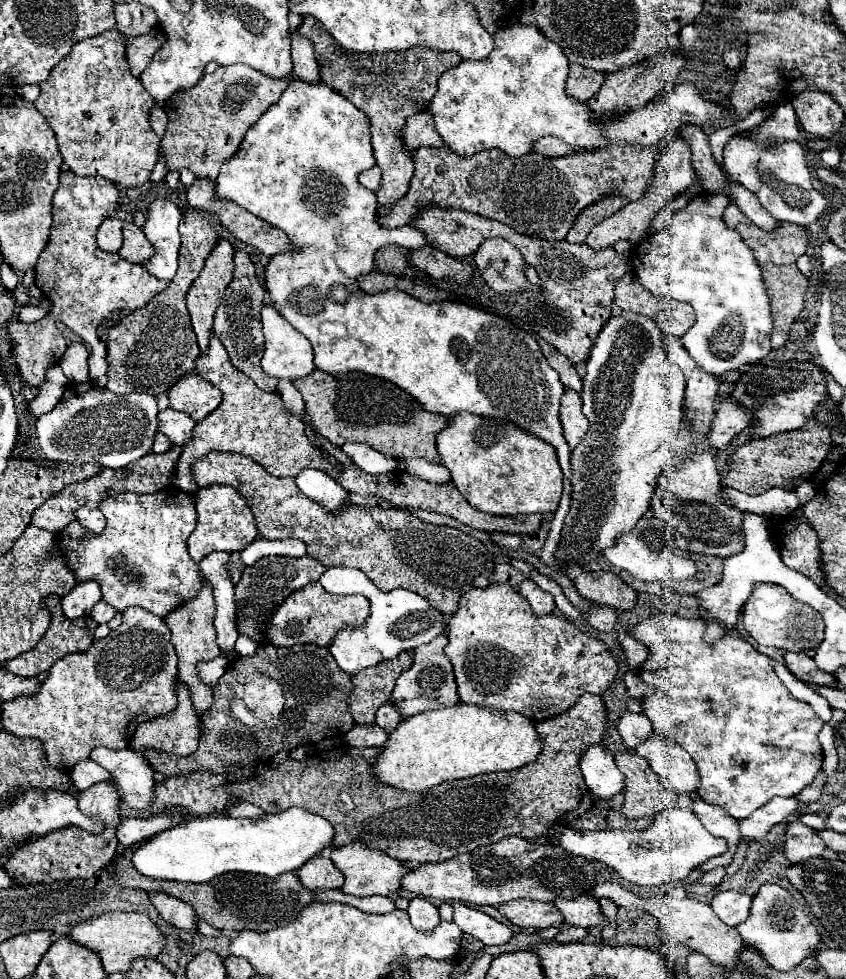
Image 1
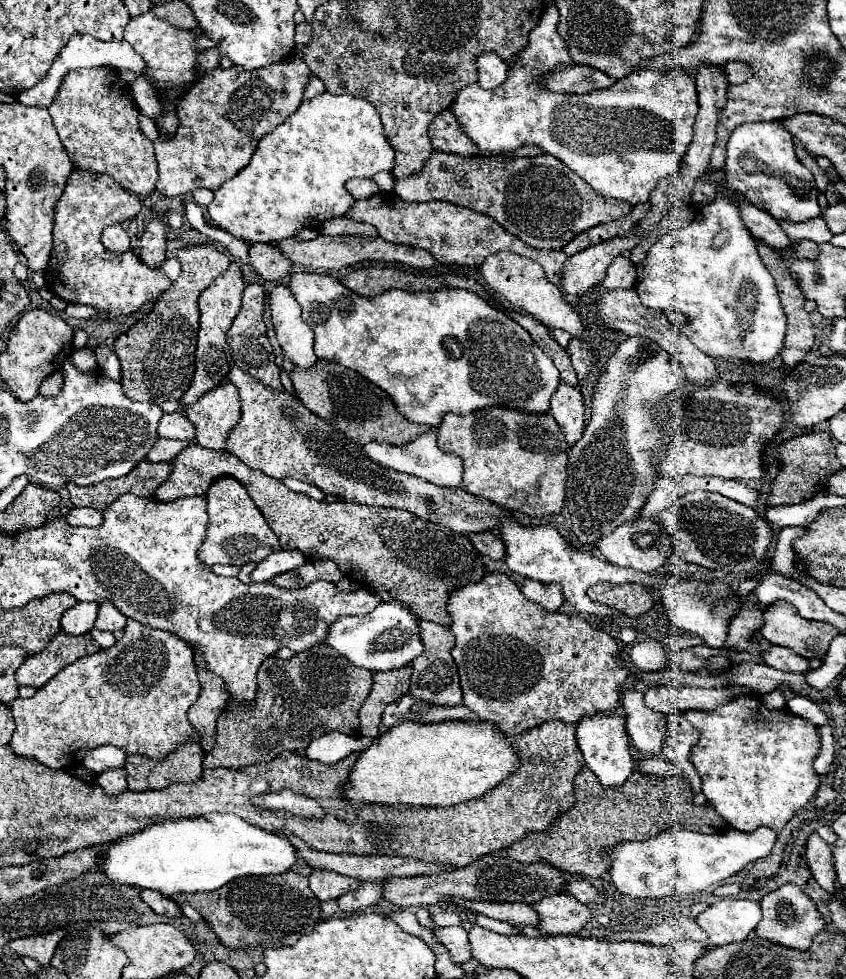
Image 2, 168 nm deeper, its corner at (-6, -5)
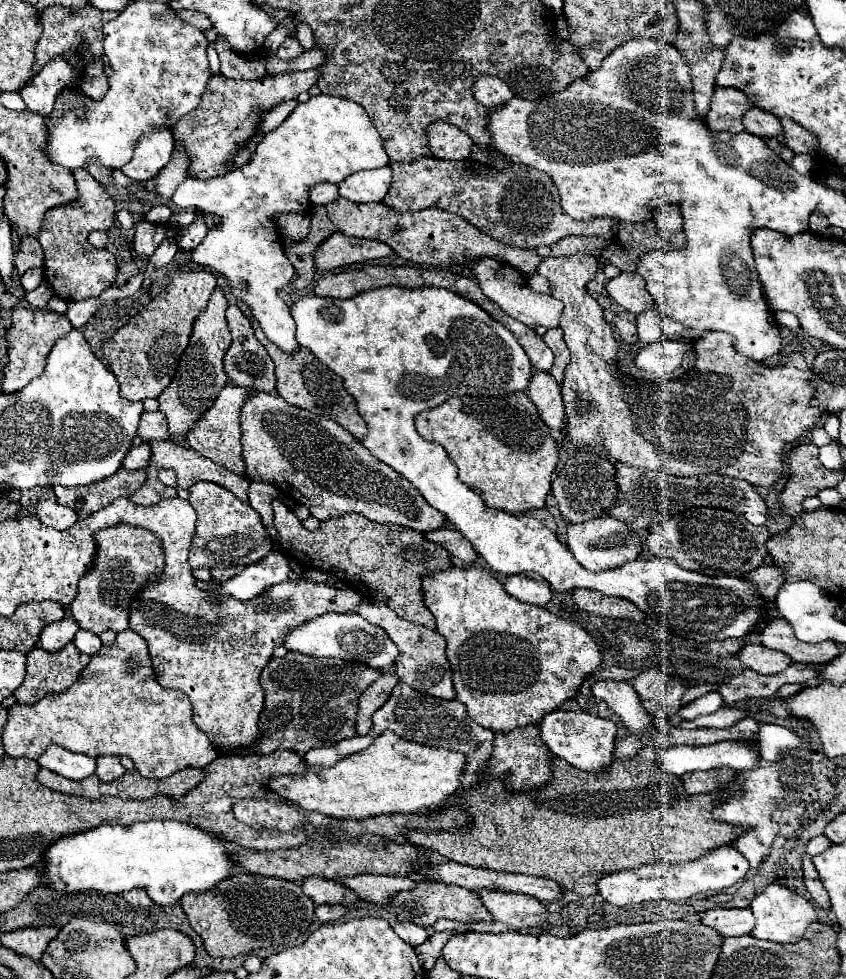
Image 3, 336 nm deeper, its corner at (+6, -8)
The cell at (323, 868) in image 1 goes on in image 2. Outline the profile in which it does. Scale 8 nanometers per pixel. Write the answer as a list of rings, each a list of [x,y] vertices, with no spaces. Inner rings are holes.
[[[313,869],[309,875],[309,887],[317,895],[319,901],[339,899],[341,895],[359,889],[359,885],[361,885],[361,881],[357,881],[353,877],[325,871],[325,869]]]

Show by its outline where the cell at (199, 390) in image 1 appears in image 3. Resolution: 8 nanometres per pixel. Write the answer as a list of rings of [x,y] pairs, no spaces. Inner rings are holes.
[[[227,384],[217,394],[213,406],[195,422],[195,426],[185,436],[187,444],[193,450],[197,450],[201,456],[213,460],[215,464],[229,468],[235,474],[243,474],[243,470],[245,470],[243,460],[241,460],[241,442],[239,442],[239,438],[241,438],[239,412],[241,412],[241,406],[243,406],[247,394],[249,394],[249,390],[245,390],[241,386],[235,386],[235,384]]]

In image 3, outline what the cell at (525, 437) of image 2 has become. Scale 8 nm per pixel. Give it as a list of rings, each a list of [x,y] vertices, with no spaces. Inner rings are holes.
[[[511,394],[503,400],[461,396],[415,416],[415,428],[427,442],[443,446],[449,458],[459,468],[459,480],[475,490],[489,508],[499,508],[509,514],[523,514],[527,510],[545,508],[547,494],[551,492],[551,478],[557,466],[557,444],[537,414],[535,404],[525,394]]]

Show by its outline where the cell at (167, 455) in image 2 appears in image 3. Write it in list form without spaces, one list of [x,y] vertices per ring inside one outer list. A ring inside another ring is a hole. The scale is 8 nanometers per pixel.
[[[139,442],[125,456],[123,468],[127,468],[127,470],[139,470],[139,468],[147,468],[149,462],[151,462],[151,446],[147,442]]]

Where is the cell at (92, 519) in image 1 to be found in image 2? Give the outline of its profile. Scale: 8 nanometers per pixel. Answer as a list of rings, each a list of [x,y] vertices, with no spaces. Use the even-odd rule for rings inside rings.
[[[73,507],[65,513],[65,519],[69,525],[75,525],[75,527],[97,527],[101,525],[103,517],[97,509],[91,509],[91,507]]]

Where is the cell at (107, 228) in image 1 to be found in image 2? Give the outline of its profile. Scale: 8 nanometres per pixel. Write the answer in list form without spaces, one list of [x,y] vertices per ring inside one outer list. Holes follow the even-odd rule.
[[[111,225],[103,231],[103,245],[109,251],[121,253],[121,251],[129,251],[129,237],[127,231],[121,225]]]

